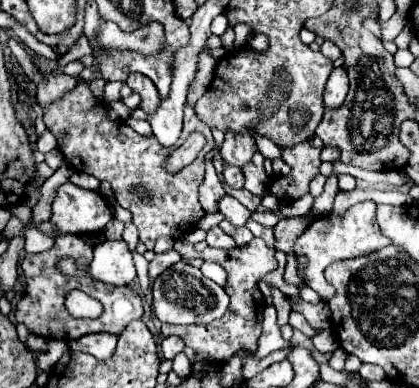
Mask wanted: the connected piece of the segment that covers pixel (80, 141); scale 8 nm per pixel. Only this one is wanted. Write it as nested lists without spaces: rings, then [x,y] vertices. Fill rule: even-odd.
[[[79,81],[73,91],[69,91],[59,101],[55,101],[51,109],[45,111],[43,121],[57,135],[65,159],[77,171],[89,173],[101,181],[111,183],[117,203],[127,211],[131,211],[133,223],[139,229],[139,239],[147,245],[147,249],[153,249],[155,239],[159,235],[177,239],[177,235],[181,235],[185,229],[197,225],[203,219],[203,209],[197,199],[197,189],[203,183],[203,175],[205,175],[205,155],[215,145],[209,127],[203,127],[207,145],[199,153],[199,157],[179,173],[167,175],[167,171],[159,167],[163,159],[161,155],[163,147],[159,145],[159,141],[155,141],[153,135],[147,137],[139,135],[123,121],[109,119],[105,103],[91,93],[87,81]],[[105,139],[107,139],[107,149],[105,149]],[[135,187],[147,189],[151,201],[145,203],[141,197],[137,197]]]

